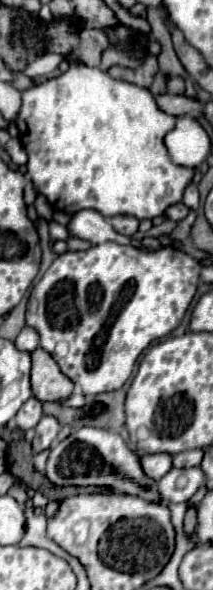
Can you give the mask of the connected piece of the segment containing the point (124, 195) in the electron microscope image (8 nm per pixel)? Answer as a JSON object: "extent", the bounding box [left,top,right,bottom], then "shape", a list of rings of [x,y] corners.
{"extent":[17,63,197,221],"shape":[[[71,63],[59,77],[35,83],[21,91],[21,95],[23,105],[17,115],[17,127],[21,145],[29,155],[27,173],[55,211],[73,215],[75,211],[95,209],[103,217],[131,215],[141,221],[163,217],[169,207],[181,203],[197,169],[181,167],[171,161],[163,139],[175,127],[177,117],[161,111],[149,89],[115,81],[99,67]]]}

